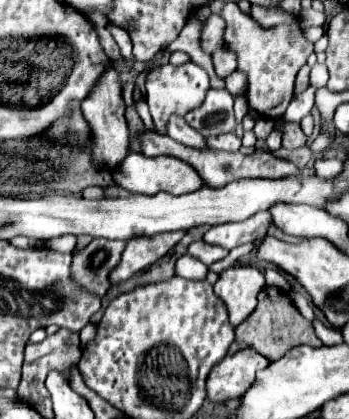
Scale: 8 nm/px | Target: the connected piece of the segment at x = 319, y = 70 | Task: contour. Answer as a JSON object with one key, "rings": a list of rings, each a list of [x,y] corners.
{"rings":[[[315,65],[311,69],[311,85],[315,87],[325,87],[327,85],[327,67],[325,65]]]}

